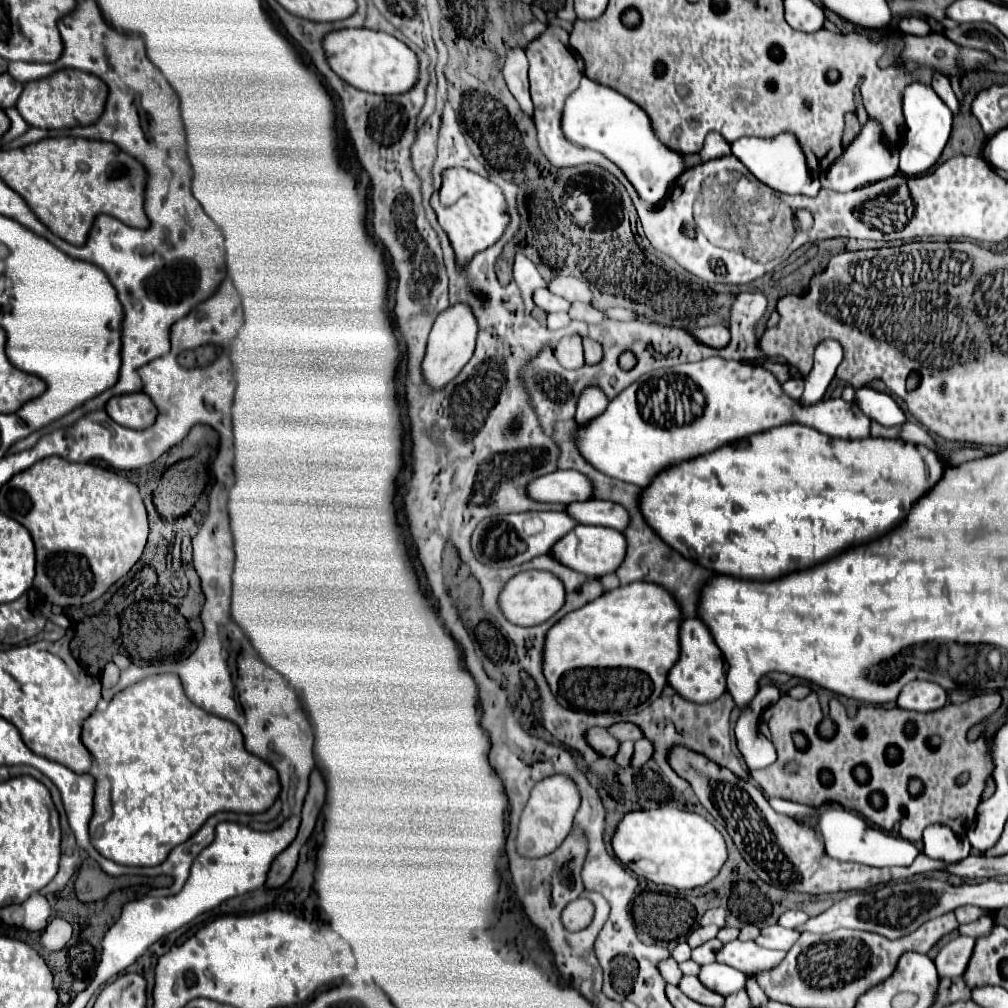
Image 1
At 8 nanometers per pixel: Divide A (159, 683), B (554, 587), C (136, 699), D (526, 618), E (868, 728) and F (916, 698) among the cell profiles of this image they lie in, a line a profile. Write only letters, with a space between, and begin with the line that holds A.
A C
B D
E
F

